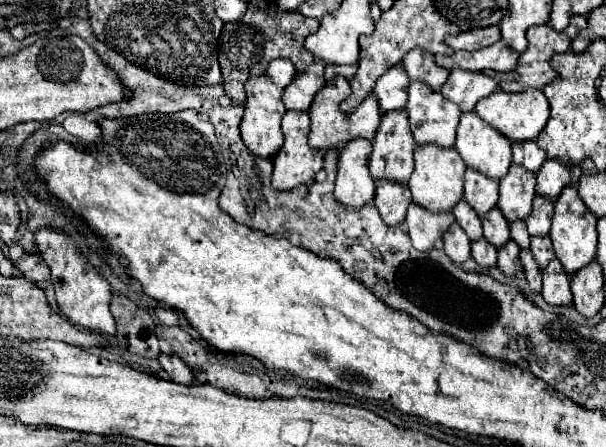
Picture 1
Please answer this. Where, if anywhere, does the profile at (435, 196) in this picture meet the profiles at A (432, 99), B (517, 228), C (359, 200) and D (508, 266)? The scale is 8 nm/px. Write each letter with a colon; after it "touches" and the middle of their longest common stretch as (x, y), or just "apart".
A: touches (435, 144)
B: apart
C: apart
D: apart

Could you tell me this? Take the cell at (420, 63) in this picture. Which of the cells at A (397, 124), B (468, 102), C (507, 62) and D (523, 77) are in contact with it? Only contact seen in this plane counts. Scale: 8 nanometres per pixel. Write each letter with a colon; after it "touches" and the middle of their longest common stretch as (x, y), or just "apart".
A: apart
B: touches (444, 81)
C: touches (440, 65)
D: apart

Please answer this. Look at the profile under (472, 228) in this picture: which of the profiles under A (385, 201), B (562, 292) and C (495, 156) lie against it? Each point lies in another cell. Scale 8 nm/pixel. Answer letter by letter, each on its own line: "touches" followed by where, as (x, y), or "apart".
A: apart
B: apart
C: apart

